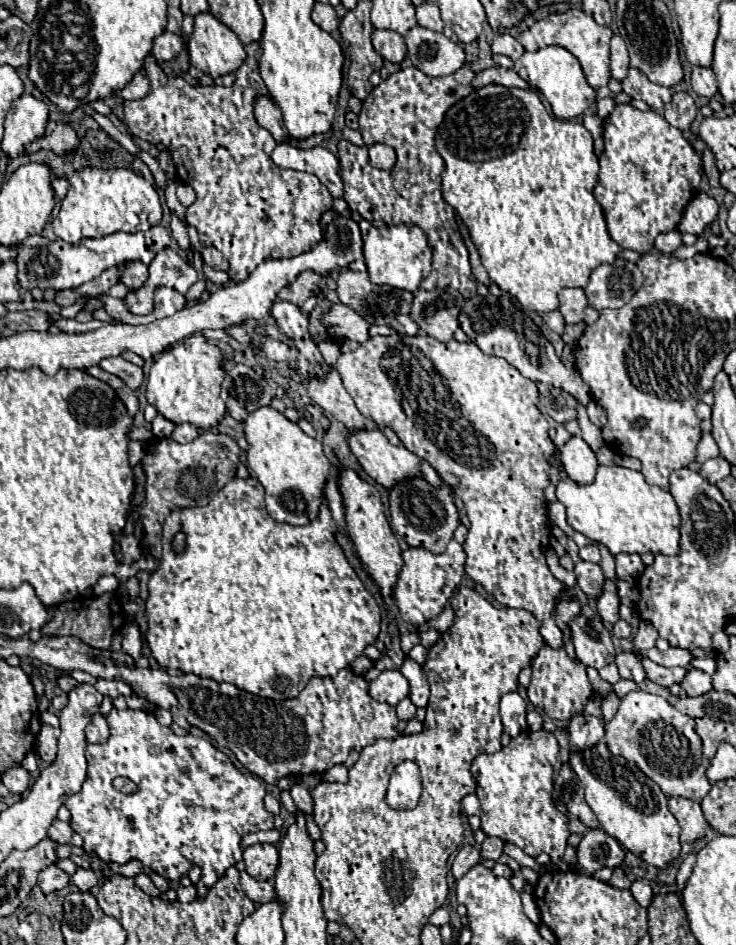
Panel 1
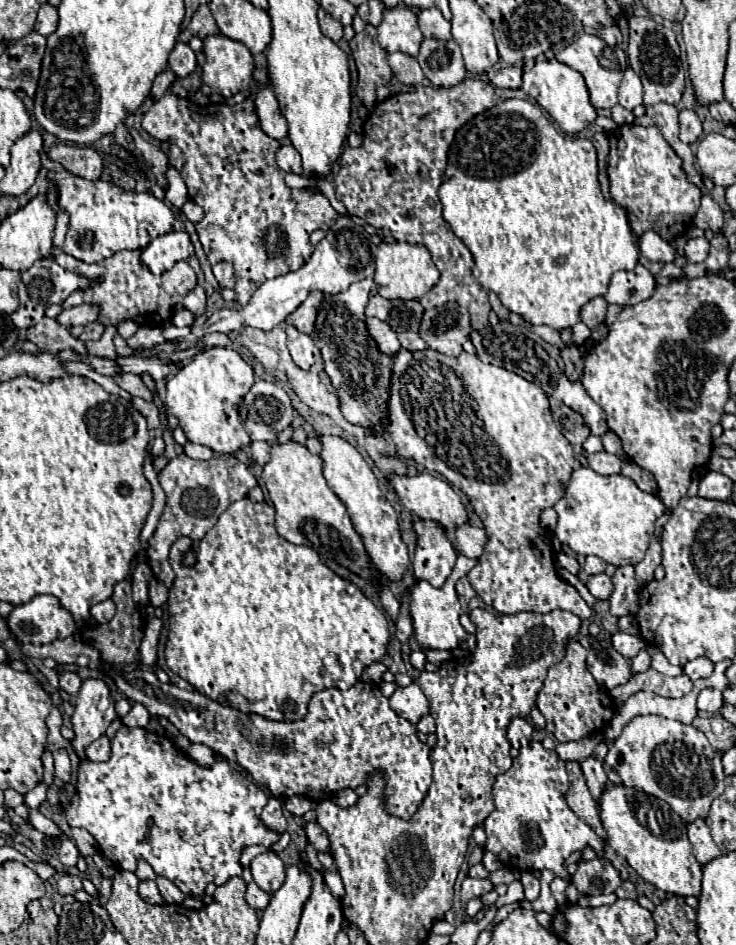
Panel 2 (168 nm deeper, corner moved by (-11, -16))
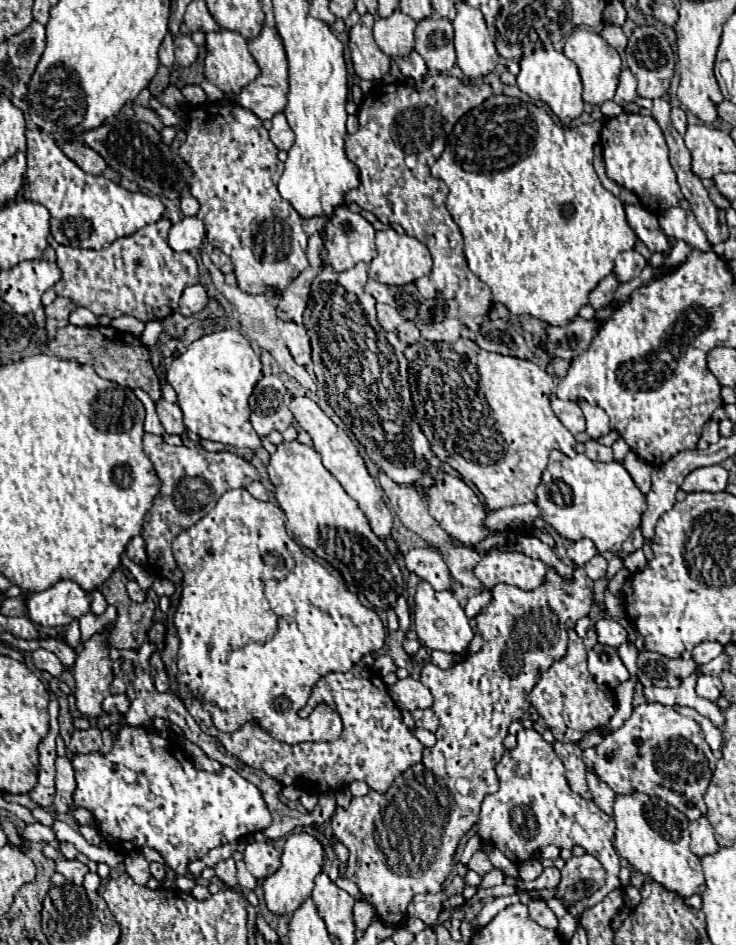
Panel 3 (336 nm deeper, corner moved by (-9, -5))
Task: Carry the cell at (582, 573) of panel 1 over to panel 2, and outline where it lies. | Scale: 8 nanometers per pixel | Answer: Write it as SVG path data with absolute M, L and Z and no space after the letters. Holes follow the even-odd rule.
M595 574L595 576L589 576L589 582L587 582L587 588L589 592L599 598L599 600L607 600L611 596L611 588L613 588L613 582L607 574Z

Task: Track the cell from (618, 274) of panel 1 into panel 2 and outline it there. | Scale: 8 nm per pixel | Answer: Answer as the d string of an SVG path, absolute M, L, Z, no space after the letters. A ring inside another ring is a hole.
M637 264L633 270L615 272L609 282L609 292L605 294L605 300L609 304L619 306L631 306L647 300L655 290L655 278L649 274L649 270L641 264Z

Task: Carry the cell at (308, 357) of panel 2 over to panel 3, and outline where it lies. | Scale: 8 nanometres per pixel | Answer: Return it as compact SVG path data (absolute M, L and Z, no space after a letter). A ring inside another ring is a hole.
M285 323L283 325L283 331L281 331L281 337L285 341L285 345L289 347L293 359L303 365L303 367L311 367L313 361L311 361L311 345L309 345L309 337L307 337L307 331L303 325L297 325L297 323Z

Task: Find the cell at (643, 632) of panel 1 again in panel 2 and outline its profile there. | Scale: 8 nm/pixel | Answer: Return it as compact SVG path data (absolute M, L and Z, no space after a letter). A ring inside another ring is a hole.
M639 652L633 660L631 660L631 674L639 674L645 672L651 666L651 656L647 652Z

